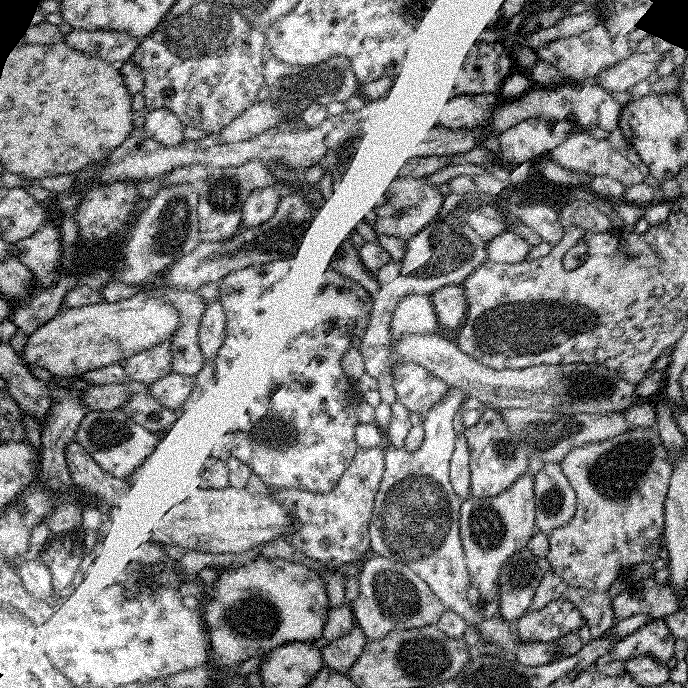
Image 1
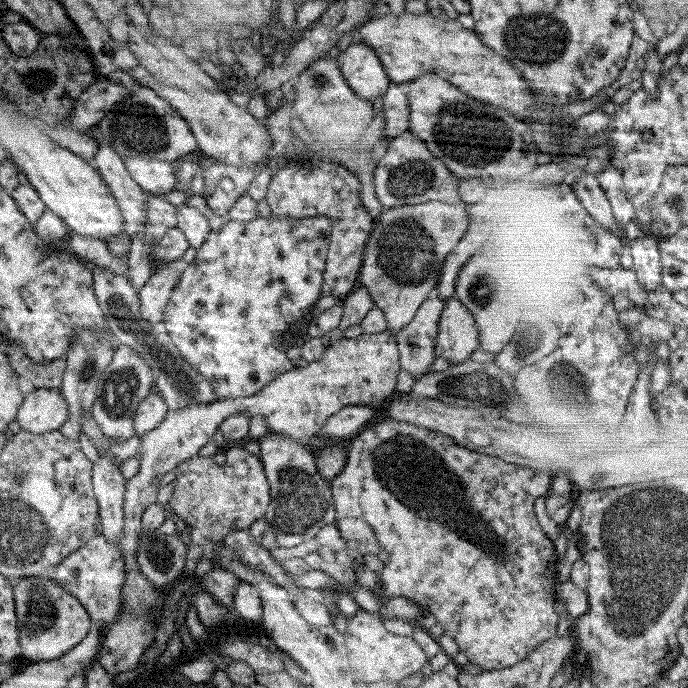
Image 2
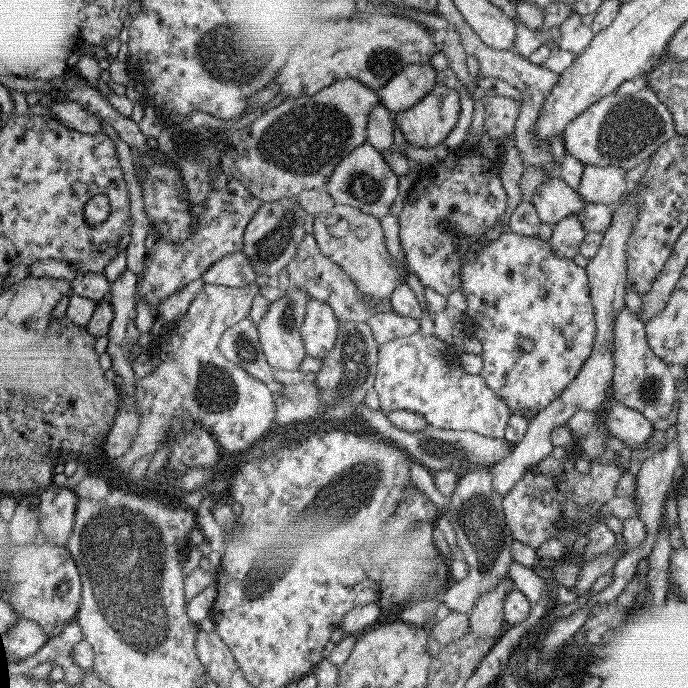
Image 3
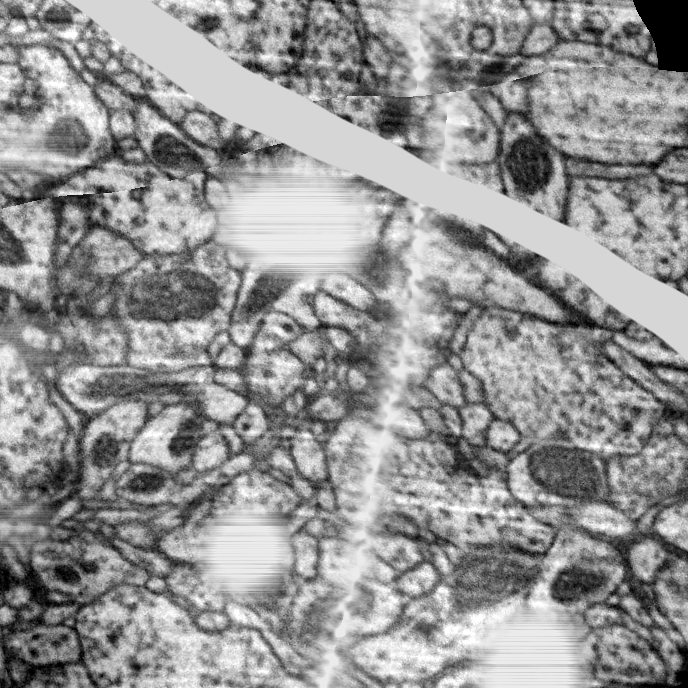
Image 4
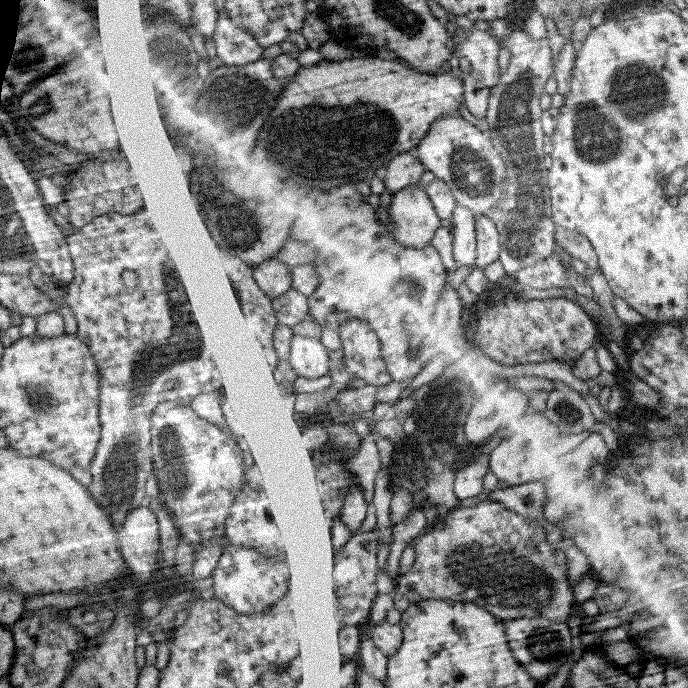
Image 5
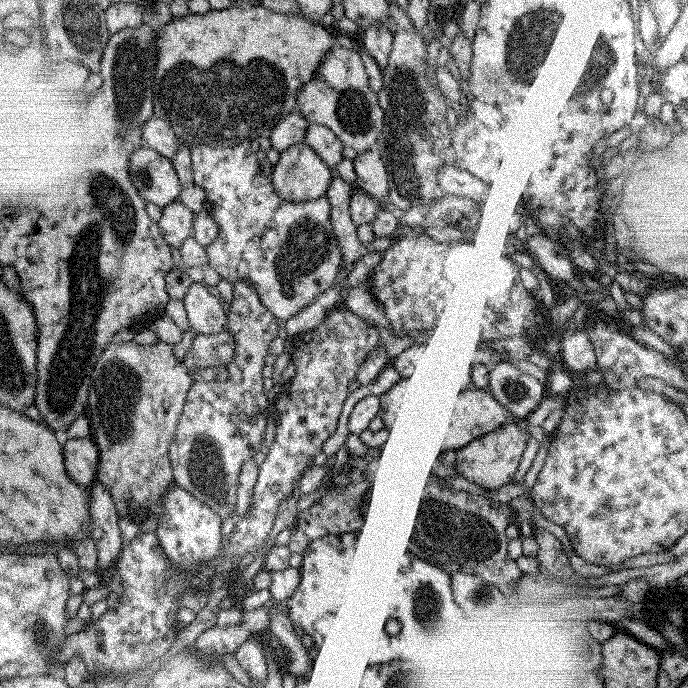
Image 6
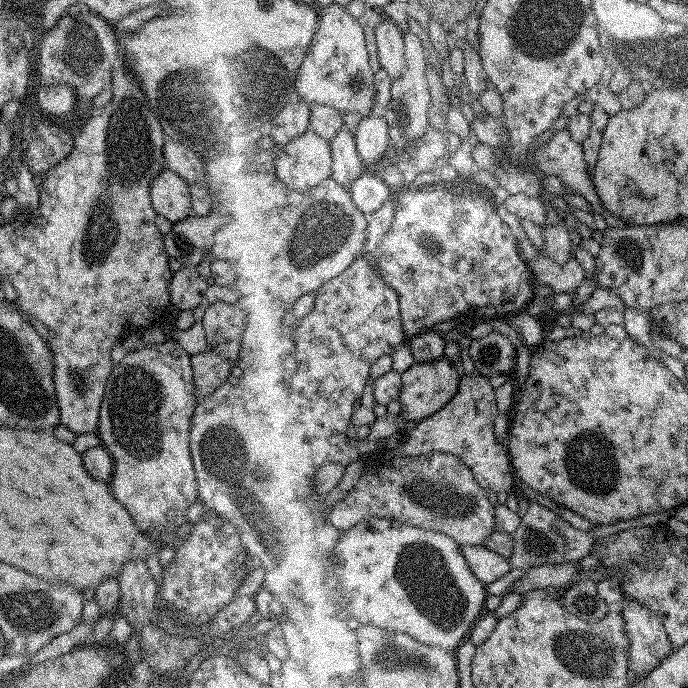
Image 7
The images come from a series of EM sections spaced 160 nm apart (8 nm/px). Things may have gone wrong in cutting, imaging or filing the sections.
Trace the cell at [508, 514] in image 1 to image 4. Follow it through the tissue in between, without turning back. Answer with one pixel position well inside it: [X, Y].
[167, 440]

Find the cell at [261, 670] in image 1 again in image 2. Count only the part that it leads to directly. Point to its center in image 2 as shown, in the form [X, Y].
[359, 65]

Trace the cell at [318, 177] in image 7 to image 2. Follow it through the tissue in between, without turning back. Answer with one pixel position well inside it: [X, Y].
[334, 117]

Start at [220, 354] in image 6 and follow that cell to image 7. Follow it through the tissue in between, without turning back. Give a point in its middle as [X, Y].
[209, 369]

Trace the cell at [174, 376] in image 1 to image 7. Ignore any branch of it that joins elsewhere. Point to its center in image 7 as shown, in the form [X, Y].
[222, 322]

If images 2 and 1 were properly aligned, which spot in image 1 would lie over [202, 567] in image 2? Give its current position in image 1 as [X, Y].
[378, 84]

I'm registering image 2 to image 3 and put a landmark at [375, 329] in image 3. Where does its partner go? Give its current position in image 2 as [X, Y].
[395, 323]

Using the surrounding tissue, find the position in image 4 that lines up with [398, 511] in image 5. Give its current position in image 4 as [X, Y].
[271, 308]

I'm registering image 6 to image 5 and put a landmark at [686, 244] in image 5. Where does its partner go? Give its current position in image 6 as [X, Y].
[619, 200]

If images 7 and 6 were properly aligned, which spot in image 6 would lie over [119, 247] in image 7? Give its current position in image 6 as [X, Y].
[113, 239]

